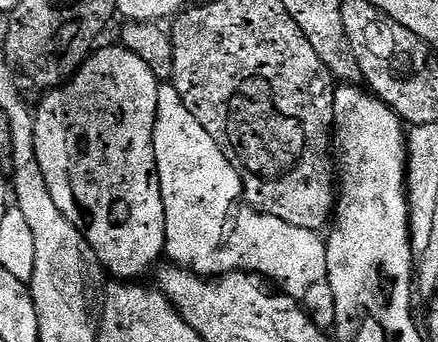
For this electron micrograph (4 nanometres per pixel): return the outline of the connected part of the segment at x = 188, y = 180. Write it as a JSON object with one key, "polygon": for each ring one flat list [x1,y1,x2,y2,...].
{"polygon":[[163,83,159,87,157,119,155,120,155,130,153,131,153,151,157,159,157,175,161,183,161,199,165,203,165,253,174,264,180,265,183,269,191,269,193,272,198,273,199,276,205,278,220,277,223,273,250,273,258,275,268,282,271,280,273,284,280,285,283,288,280,290,286,296,296,299,301,299,305,295,305,291,309,291,309,287,313,287,313,283,321,283,326,278,326,240,314,229,293,227,293,223,285,223,285,219,277,219,268,213,260,213,258,209,247,204,243,195,243,181,233,167,233,163,229,163,229,159,225,159,225,155,221,151,219,144,213,139,213,135,209,135,209,131,205,131,205,127,201,127,201,123,197,123,197,118,193,115,193,111,189,111,189,107,185,107,185,99,181,99,181,95,177,95,175,86,171,83]]}

